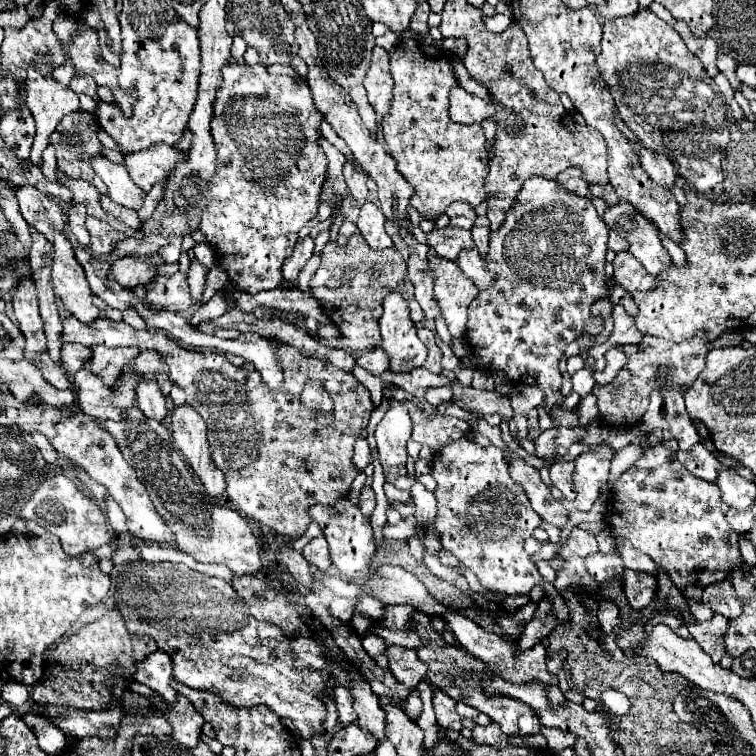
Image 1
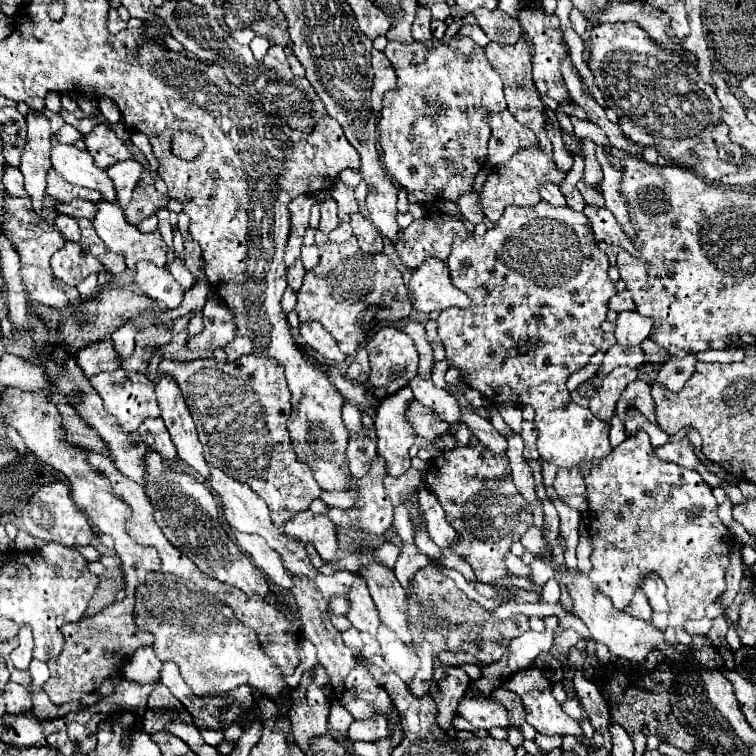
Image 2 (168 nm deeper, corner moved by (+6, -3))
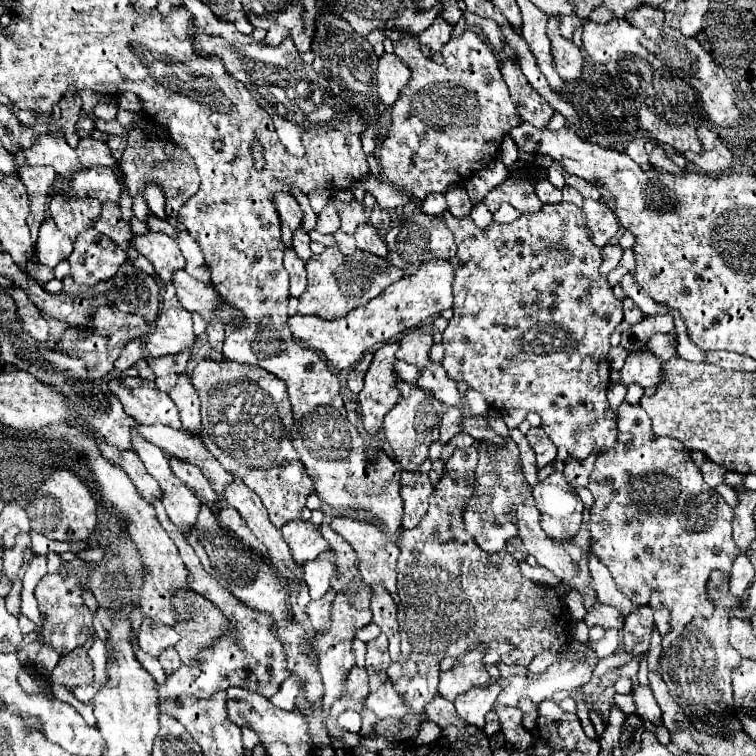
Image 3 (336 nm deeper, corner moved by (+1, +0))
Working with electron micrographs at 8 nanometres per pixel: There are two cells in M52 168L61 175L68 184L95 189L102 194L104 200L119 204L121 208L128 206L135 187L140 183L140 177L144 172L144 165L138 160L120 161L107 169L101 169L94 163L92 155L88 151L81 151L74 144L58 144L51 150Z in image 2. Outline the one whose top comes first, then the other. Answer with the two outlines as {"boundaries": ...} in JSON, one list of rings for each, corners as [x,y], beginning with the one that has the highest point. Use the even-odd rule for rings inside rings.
{"boundaries":[[[[74,144],[52,146],[51,164],[68,184],[98,190],[104,200],[117,204],[117,195],[107,169],[97,167],[87,150],[81,151]]],[[[138,160],[120,161],[107,168],[107,173],[113,181],[113,188],[117,195],[117,204],[121,208],[128,206],[135,187],[140,183],[140,177],[144,172],[144,165]]]]}

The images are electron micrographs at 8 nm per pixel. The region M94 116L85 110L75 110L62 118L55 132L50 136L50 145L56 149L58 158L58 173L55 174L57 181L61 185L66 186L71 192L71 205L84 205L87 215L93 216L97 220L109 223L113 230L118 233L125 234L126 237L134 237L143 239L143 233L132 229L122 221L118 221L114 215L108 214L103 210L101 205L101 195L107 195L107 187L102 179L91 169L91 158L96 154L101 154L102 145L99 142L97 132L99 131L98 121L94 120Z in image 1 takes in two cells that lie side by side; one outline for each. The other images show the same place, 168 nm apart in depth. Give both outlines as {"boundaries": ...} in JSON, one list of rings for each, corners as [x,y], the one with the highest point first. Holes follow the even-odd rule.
{"boundaries":[[[[75,110],[62,118],[55,132],[50,136],[50,145],[56,149],[58,158],[58,172],[65,177],[86,180],[90,182],[101,195],[107,195],[107,187],[102,182],[102,179],[91,169],[91,158],[96,154],[101,154],[102,145],[99,142],[97,132],[99,131],[98,121],[94,120],[94,116],[85,110]]],[[[59,172],[56,173],[55,176],[61,185],[70,189],[71,205],[84,205],[87,215],[93,216],[93,218],[97,220],[102,220],[102,222],[109,223],[109,225],[113,227],[113,230],[117,230],[118,233],[125,234],[126,237],[143,239],[142,232],[132,229],[122,221],[118,221],[114,215],[110,215],[103,210],[101,194],[90,182],[86,182],[86,180],[82,180],[81,178],[73,179],[65,177]]]]}

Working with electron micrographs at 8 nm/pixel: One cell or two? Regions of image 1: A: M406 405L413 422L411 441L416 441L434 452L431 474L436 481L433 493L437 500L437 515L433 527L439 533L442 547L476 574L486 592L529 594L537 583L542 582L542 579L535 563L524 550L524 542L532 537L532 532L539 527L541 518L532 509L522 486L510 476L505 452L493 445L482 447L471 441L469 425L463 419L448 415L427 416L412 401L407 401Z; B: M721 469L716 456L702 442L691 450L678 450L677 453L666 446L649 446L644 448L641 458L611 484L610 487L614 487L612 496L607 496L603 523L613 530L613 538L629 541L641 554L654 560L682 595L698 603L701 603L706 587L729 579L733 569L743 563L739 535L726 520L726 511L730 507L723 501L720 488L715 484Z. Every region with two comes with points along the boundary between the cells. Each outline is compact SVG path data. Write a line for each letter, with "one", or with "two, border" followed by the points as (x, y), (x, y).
A: two, border (468, 436), (456, 440), (448, 440), (434, 452)
B: two, border (677, 453), (676, 458), (689, 471), (714, 483)

